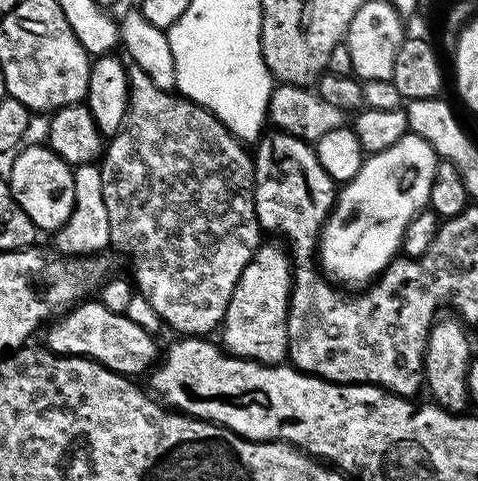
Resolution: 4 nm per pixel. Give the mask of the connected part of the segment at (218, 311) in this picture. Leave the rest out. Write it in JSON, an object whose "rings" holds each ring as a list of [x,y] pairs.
{"rings":[[[130,66],[127,74],[129,76],[127,88],[129,104],[123,109],[120,129],[108,140],[99,160],[103,203],[107,207],[110,225],[109,247],[117,250],[121,255],[126,255],[133,262],[131,279],[135,284],[135,291],[151,303],[151,307],[155,309],[155,313],[161,318],[166,328],[170,327],[171,330],[178,331],[177,335],[181,337],[205,337],[209,335],[208,331],[215,330],[216,332],[222,326],[236,283],[244,267],[253,259],[253,255],[263,243],[263,232],[257,223],[253,200],[253,156],[248,150],[245,152],[246,144],[235,138],[205,107],[200,107],[198,103],[193,103],[172,90],[157,88],[155,82],[151,81],[151,77],[137,66]]]}

